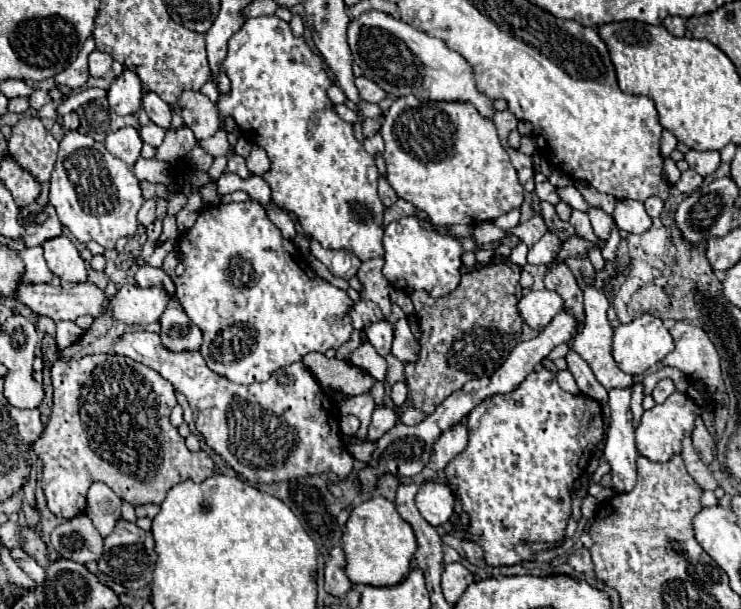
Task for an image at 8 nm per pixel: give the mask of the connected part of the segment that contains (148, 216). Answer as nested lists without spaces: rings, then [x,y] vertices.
[[[152,198],[152,200],[146,200],[146,202],[142,204],[142,208],[140,208],[140,212],[138,212],[138,222],[140,222],[142,226],[148,226],[148,224],[154,222],[154,218],[156,218],[156,200]]]

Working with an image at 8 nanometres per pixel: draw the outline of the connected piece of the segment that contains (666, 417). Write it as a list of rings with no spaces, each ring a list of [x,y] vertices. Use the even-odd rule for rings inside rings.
[[[674,392],[666,402],[654,404],[650,410],[644,410],[642,420],[634,432],[636,436],[636,448],[638,452],[648,458],[650,462],[666,462],[672,454],[680,454],[682,450],[682,438],[686,432],[692,432],[694,428],[694,402],[680,392]]]

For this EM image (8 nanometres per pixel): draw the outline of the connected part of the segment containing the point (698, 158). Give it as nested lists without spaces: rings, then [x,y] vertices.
[[[690,150],[684,158],[690,164],[690,168],[696,170],[700,176],[710,176],[720,166],[720,152],[708,152],[708,150],[706,152],[698,152],[698,150]]]

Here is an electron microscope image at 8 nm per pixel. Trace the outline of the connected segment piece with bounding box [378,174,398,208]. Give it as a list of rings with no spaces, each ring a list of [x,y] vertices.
[[[382,174],[382,176],[378,178],[378,194],[380,194],[380,200],[384,202],[386,208],[392,206],[392,204],[398,200],[394,188],[392,188],[392,186],[388,184],[388,180],[386,180],[386,174]]]

